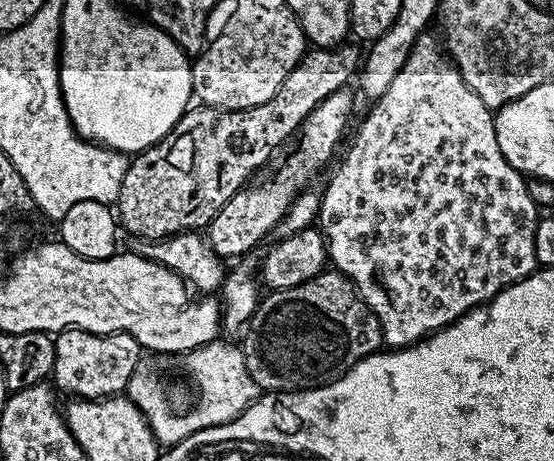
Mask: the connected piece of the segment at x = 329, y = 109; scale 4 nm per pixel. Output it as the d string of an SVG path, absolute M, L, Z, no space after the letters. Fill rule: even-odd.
M348 88L335 91L323 103L319 103L307 115L296 138L297 150L270 175L266 181L258 185L246 184L225 206L211 219L207 227L209 246L217 252L218 257L241 259L252 254L261 240L268 238L272 229L287 215L288 209L298 194L317 177L317 172L328 163L337 149L337 144L345 137L345 128L349 125L349 116L353 113L353 97Z

